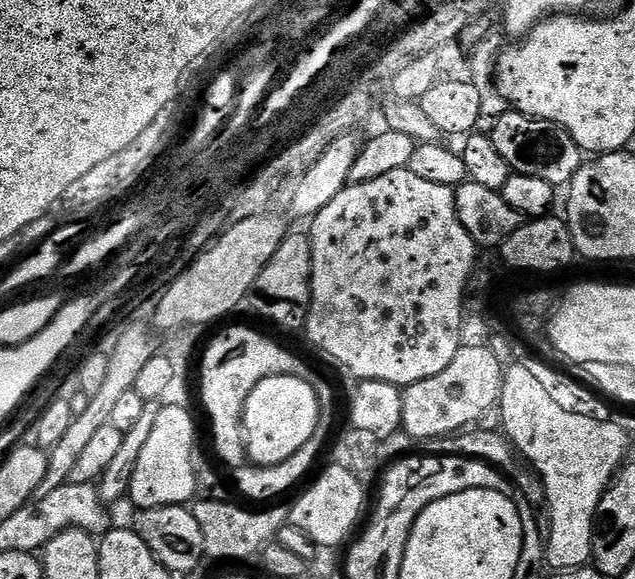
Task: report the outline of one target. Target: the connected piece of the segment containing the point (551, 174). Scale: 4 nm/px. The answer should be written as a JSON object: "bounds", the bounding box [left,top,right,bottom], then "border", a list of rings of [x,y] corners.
{"bounds":[489,110,585,186],"border":[[[514,110],[503,112],[493,120],[489,135],[501,158],[509,162],[512,173],[529,178],[541,178],[556,186],[570,185],[577,170],[585,163],[585,153],[561,126],[538,120]]]}

